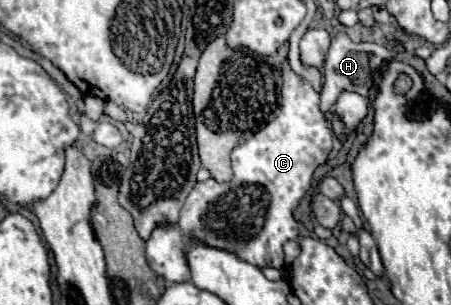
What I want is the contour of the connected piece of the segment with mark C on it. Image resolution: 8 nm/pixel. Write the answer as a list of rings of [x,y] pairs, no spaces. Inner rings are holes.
[[[283,64],[281,72],[281,114],[253,138],[233,148],[231,182],[197,182],[179,214],[179,226],[187,238],[233,252],[257,268],[271,266],[277,270],[285,264],[283,244],[299,238],[293,210],[305,198],[315,168],[327,160],[333,146],[333,130],[319,110],[319,94],[289,64]]]

